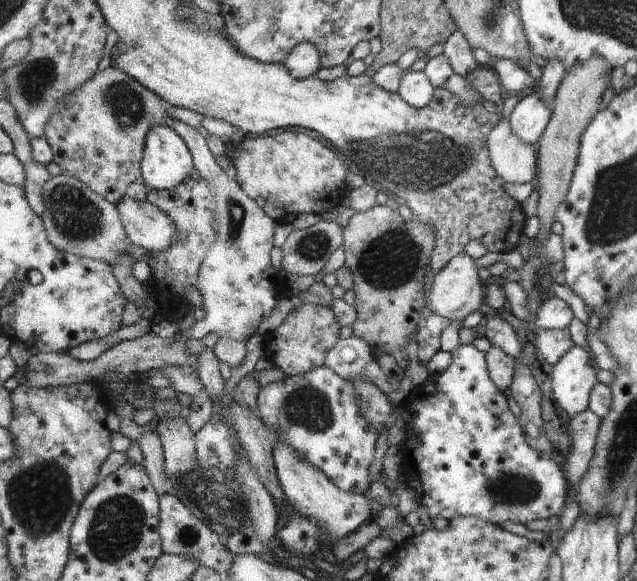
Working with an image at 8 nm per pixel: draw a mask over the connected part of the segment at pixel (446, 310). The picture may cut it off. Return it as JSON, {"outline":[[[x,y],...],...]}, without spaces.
{"outline":[[[462,252],[454,257],[444,270],[438,271],[427,298],[430,299],[430,309],[434,313],[452,321],[462,322],[468,313],[476,311],[482,305],[482,287],[472,257]]]}

